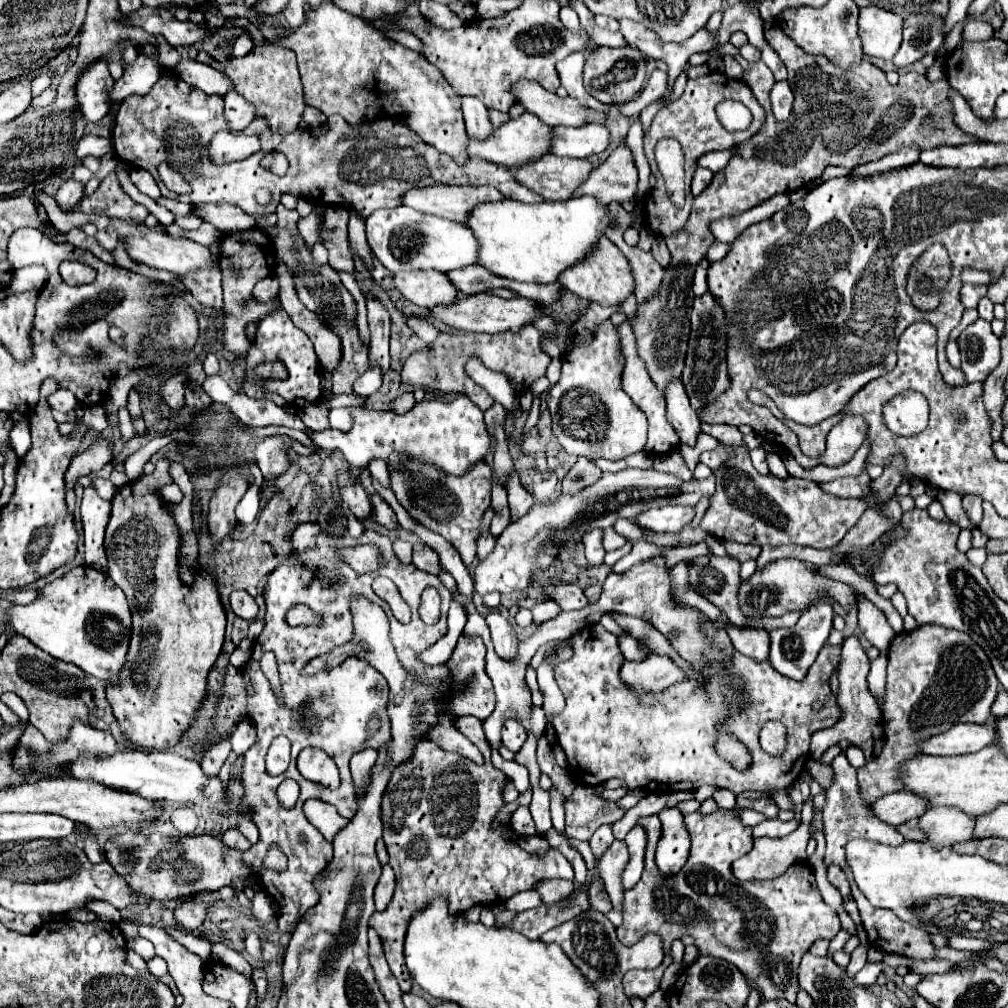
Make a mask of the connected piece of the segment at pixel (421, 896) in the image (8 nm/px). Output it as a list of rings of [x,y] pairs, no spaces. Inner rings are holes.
[[[458,717],[456,719],[458,731],[462,731],[484,755],[484,765],[478,767],[472,761],[448,753],[440,749],[434,741],[422,741],[416,745],[416,755],[412,755],[412,761],[406,761],[392,773],[392,781],[388,783],[388,789],[382,799],[382,823],[384,823],[384,843],[390,853],[390,867],[396,873],[396,891],[386,911],[374,913],[368,921],[368,925],[378,933],[384,945],[386,961],[394,973],[394,977],[400,983],[400,989],[408,993],[412,989],[412,977],[408,973],[408,967],[404,963],[404,937],[410,919],[426,909],[432,899],[446,897],[448,911],[454,915],[460,915],[468,911],[474,905],[490,905],[498,901],[506,901],[512,895],[520,891],[534,889],[540,881],[546,879],[572,879],[572,867],[540,867],[540,861],[526,861],[524,849],[518,845],[508,845],[504,839],[504,829],[492,829],[492,821],[496,811],[504,805],[502,801],[502,785],[506,781],[504,773],[492,767],[490,761],[490,745],[484,737],[482,721],[476,717]]]

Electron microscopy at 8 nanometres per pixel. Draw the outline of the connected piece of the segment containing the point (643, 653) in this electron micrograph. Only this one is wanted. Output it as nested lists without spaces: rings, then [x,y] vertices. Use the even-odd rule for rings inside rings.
[[[621,636],[618,638],[618,647],[620,647],[620,653],[622,657],[628,657],[632,661],[644,661],[646,657],[652,655],[650,649],[640,649],[636,639],[630,638],[629,636]]]

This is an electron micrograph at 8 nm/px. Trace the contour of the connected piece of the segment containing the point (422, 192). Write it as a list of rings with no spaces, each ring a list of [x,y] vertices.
[[[432,185],[432,189],[414,189],[404,197],[404,205],[438,215],[450,221],[466,223],[470,211],[488,201],[502,201],[504,195],[492,187],[446,187],[446,185]]]

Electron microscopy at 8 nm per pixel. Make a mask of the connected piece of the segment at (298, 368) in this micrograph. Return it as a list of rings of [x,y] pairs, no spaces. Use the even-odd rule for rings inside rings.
[[[282,309],[272,311],[258,325],[254,347],[250,347],[248,357],[246,357],[246,361],[248,361],[246,373],[252,373],[252,369],[260,363],[268,363],[268,361],[276,361],[276,359],[280,359],[288,367],[288,373],[290,373],[288,379],[286,381],[258,381],[260,387],[264,387],[266,391],[274,391],[274,393],[282,395],[288,405],[296,405],[296,407],[304,407],[304,405],[320,399],[320,363],[318,363],[318,357],[314,353],[312,341],[308,339],[308,335],[304,331],[300,331],[292,323],[288,313]]]

